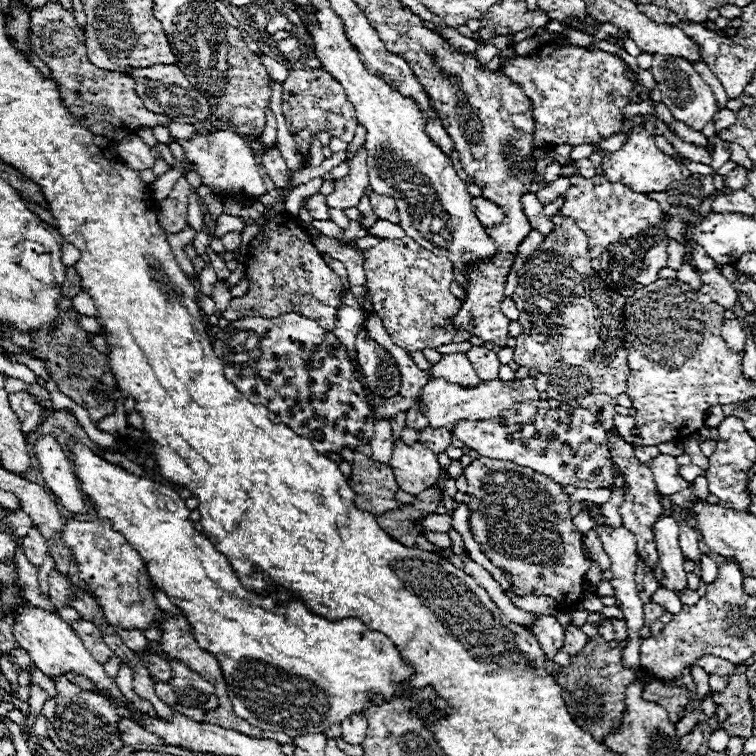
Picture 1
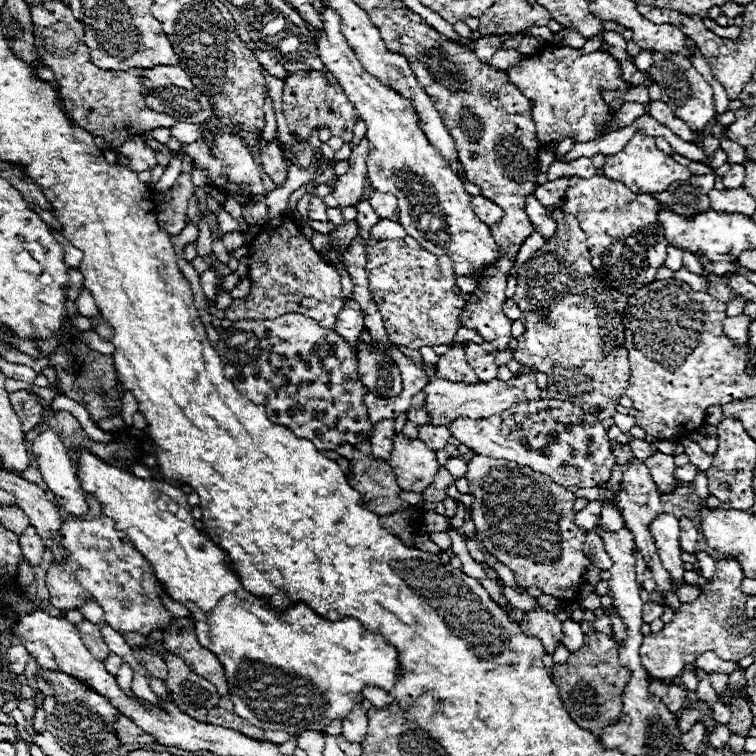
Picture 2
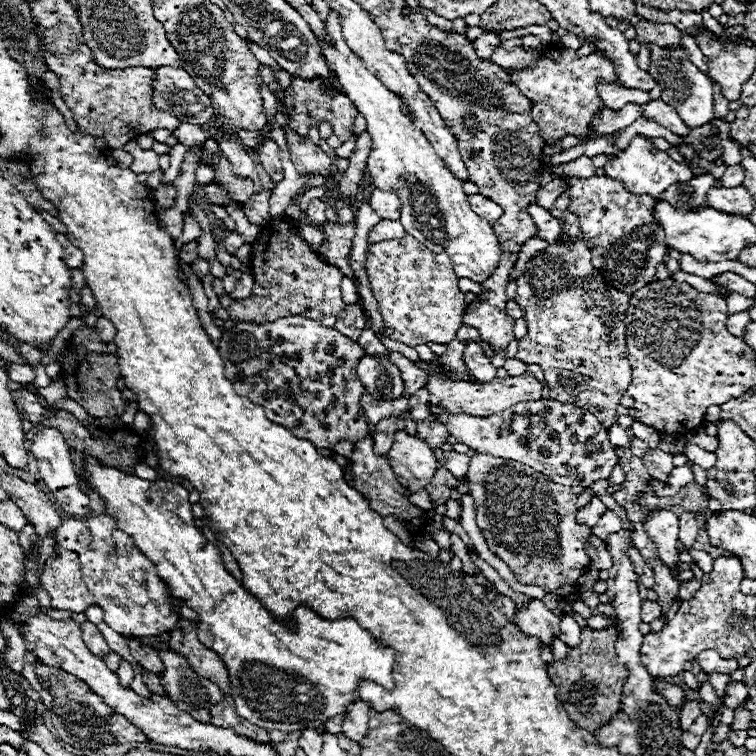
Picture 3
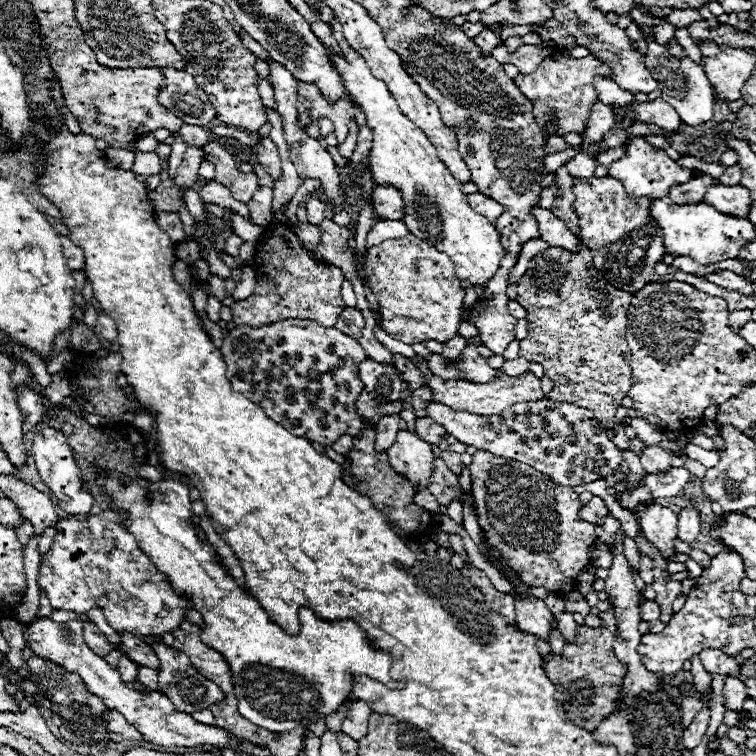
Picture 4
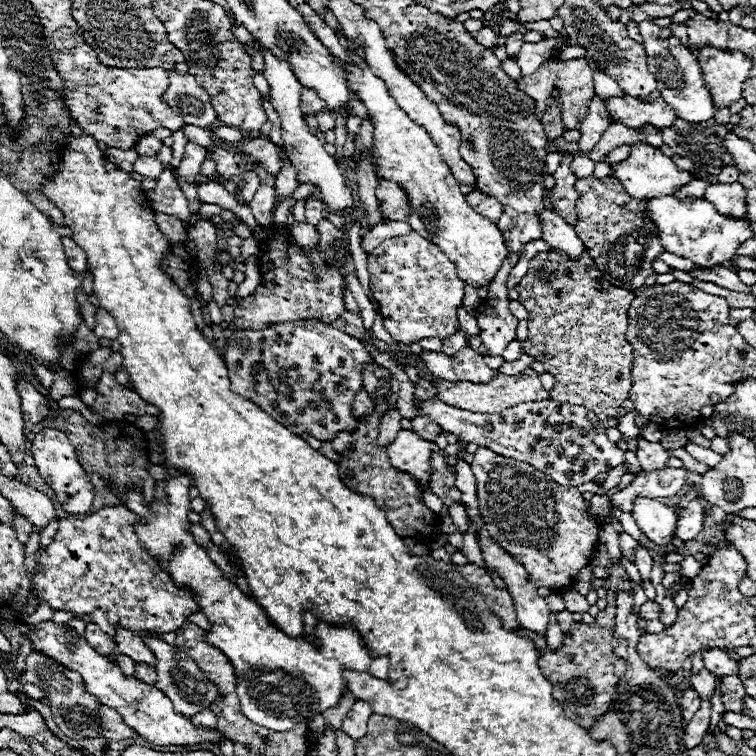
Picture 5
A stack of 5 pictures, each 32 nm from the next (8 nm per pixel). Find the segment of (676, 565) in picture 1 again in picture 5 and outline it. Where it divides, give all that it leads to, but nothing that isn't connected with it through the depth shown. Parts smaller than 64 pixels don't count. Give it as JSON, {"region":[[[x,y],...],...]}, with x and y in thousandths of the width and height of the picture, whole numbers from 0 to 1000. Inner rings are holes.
{"region":[[[844,659],[836,683],[844,698],[870,722],[886,722],[894,709],[894,677],[870,661]]]}

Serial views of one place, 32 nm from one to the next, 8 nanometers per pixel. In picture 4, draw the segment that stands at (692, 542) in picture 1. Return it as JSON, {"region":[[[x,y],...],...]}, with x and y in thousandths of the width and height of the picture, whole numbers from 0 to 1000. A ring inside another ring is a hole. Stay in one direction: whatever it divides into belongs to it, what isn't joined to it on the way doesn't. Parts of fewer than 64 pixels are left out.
{"region":[[[905,672],[897,680],[897,712],[905,720],[915,720],[926,706],[926,677],[921,672]]]}

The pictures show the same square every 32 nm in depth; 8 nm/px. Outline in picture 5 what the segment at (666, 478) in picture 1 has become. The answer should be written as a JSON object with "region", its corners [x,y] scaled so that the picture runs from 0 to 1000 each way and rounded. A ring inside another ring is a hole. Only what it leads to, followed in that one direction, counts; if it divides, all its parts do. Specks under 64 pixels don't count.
{"region":[[[844,579],[844,598],[841,598],[849,622],[876,622],[881,619],[884,611],[884,595],[876,593],[873,587],[862,587],[854,585],[849,579]]]}

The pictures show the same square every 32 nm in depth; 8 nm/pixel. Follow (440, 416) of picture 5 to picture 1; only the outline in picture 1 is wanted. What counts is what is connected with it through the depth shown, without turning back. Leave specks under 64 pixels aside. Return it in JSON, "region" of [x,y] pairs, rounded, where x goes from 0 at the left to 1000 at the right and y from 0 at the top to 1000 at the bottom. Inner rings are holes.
{"region":[[[738,529],[685,532],[685,537],[677,537],[648,556],[611,556],[603,561],[598,574],[635,603],[672,608],[685,616],[704,619],[720,630],[728,630],[735,640],[754,640],[780,648],[812,648],[812,611],[804,593],[804,574],[780,542],[757,540]]]}

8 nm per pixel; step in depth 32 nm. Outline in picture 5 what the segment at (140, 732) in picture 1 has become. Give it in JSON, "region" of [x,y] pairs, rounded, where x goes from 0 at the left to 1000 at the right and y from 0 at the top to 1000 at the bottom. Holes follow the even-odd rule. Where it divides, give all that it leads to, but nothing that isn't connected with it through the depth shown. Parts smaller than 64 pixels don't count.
{"region":[[[143,934],[132,937],[132,952],[135,952],[135,971],[146,979],[167,979],[167,976],[185,976],[185,971],[180,971],[177,963],[167,960],[167,955],[161,952],[161,947]]]}

